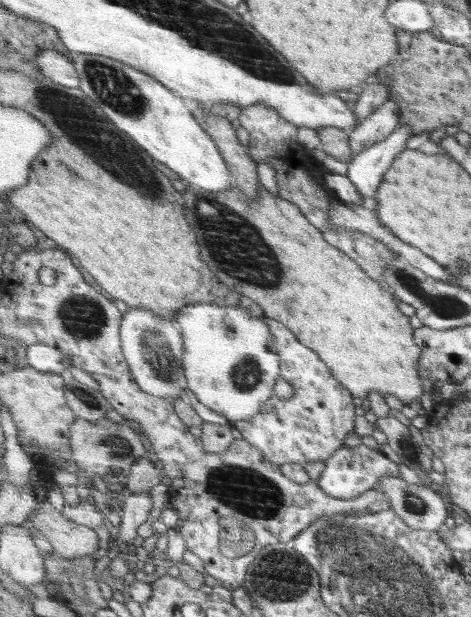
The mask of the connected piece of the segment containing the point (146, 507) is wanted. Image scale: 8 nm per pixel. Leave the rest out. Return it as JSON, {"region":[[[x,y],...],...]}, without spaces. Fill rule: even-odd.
{"region":[[[150,493],[129,494],[126,495],[123,505],[123,515],[121,527],[117,530],[123,538],[127,539],[128,544],[139,537],[139,528],[143,523],[150,521],[149,512],[153,507]]]}

